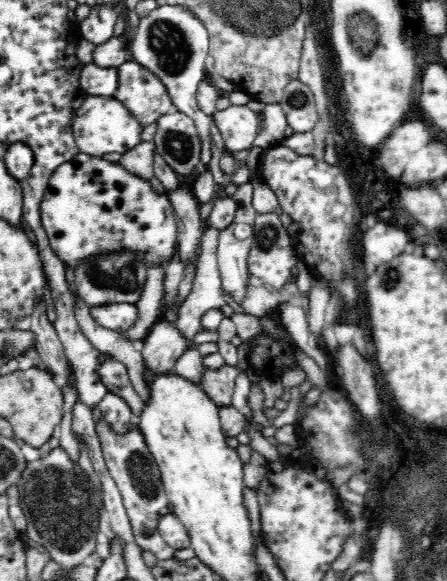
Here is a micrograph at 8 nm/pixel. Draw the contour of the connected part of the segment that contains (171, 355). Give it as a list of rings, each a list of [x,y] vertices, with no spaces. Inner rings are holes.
[[[163,320],[152,326],[139,347],[145,365],[143,379],[147,384],[150,384],[154,380],[154,376],[175,372],[175,363],[180,359],[180,356],[188,348],[196,348],[196,344],[194,342],[190,343],[188,338],[184,337],[184,334],[176,328],[175,323],[168,323],[168,320]]]

